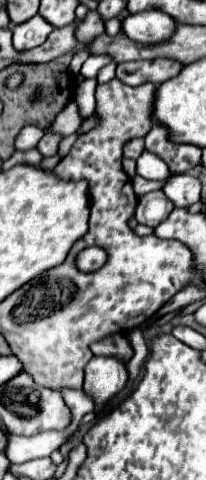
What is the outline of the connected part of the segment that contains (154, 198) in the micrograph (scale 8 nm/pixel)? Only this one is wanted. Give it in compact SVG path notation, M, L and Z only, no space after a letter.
M155 190L155 192L149 192L149 194L145 194L145 196L139 198L135 220L139 224L155 228L155 226L171 214L173 208L175 206L171 206L171 202L167 200L167 196L161 190Z

